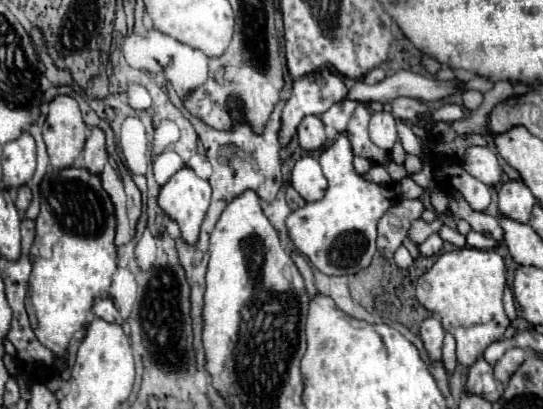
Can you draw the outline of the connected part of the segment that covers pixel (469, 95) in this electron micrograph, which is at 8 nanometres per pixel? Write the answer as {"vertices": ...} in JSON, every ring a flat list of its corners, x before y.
{"vertices":[[466,90,462,94,462,100,464,100,464,108,468,108,472,112,472,110,476,110,482,104,484,96,480,92,476,92,476,90]]}

